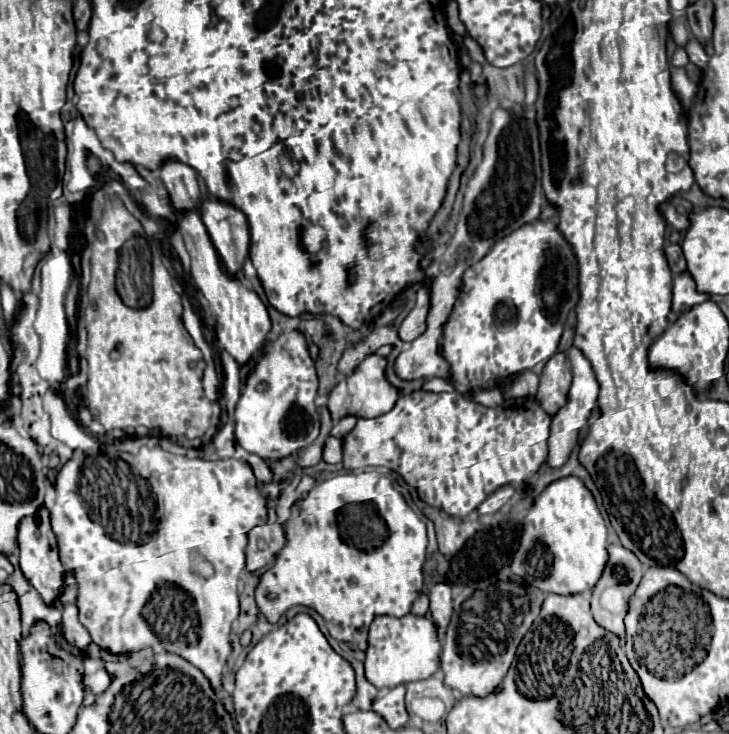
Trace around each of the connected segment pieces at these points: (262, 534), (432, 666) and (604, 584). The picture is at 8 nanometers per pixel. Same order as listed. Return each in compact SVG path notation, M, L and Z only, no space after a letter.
M261 524L249 532L247 570L255 572L269 564L285 546L285 530L281 524Z
M407 614L403 618L395 616L377 616L369 630L369 648L365 658L365 676L375 688L395 688L399 684L409 684L417 680L425 680L439 672L439 656L441 656L441 642L437 624L429 616L415 616Z
M609 544L607 550L609 550L609 560L605 564L603 576L599 578L599 582L591 590L591 612L593 612L593 618L597 620L599 626L603 626L605 630L623 638L625 636L623 618L627 614L627 600L635 592L635 588L639 586L639 580L643 578L643 564L639 562L639 558L631 550L623 548L621 544Z

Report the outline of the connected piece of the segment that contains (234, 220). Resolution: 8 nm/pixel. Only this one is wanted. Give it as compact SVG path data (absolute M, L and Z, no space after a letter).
M209 198L199 208L201 220L209 232L213 246L219 252L223 270L229 276L237 276L249 256L249 226L241 210L227 202Z

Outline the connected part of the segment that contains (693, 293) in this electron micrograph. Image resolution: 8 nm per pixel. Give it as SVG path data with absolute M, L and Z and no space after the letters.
M689 272L679 274L675 278L675 282L673 282L673 312L677 312L677 314L687 312L691 306L701 304L705 300L709 300L709 296L695 290L695 282Z

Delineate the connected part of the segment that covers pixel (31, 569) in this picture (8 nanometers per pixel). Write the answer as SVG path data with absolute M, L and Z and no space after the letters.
M41 508L35 516L23 518L19 524L19 550L21 550L21 570L25 578L31 582L31 586L41 594L45 604L53 604L63 594L63 574L65 568L59 560L59 548L57 548L57 536L51 530L49 524L49 512Z

